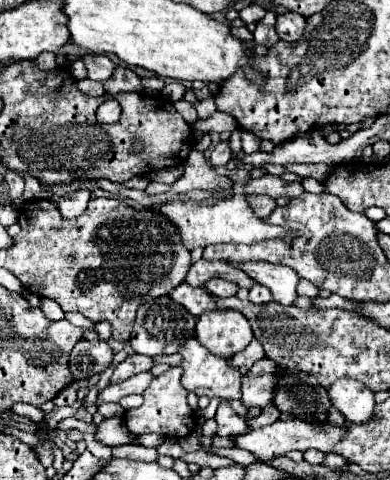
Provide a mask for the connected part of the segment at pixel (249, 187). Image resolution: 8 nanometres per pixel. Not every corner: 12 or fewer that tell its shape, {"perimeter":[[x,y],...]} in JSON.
{"perimeter":[[264,175],[244,183],[244,195],[298,197],[300,183],[278,175]]}

